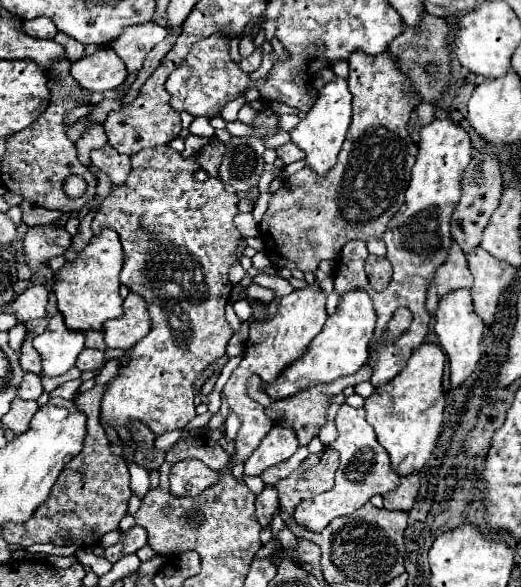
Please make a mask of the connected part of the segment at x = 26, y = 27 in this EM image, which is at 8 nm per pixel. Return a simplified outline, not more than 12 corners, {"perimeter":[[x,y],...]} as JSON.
{"perimeter":[[41,16],[23,22],[23,32],[51,40],[57,34],[53,20]]}

